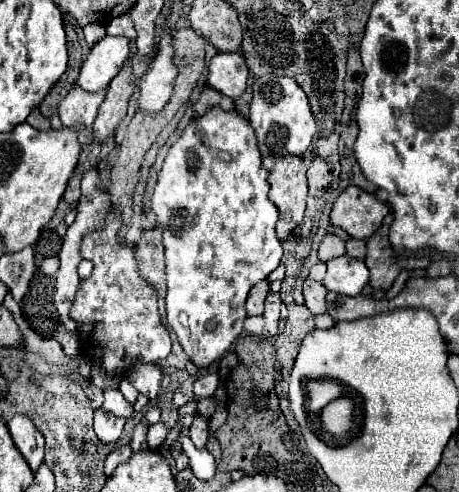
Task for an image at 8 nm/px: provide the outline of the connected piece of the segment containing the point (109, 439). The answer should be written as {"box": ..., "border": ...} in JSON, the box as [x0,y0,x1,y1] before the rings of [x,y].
{"box":[94,409,124,443],"border":[[[102,409],[94,411],[94,431],[98,435],[98,439],[102,443],[116,443],[122,435],[122,427],[124,427],[124,419],[104,413]]]}

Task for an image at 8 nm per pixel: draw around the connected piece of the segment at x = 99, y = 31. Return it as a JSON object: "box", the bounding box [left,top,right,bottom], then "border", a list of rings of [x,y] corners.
{"box":[82,23,106,47],"border":[[[94,23],[86,25],[82,31],[84,31],[84,39],[86,39],[88,47],[92,47],[94,43],[98,43],[98,41],[100,41],[100,39],[106,35],[106,29],[104,29],[104,25],[94,25]]]}

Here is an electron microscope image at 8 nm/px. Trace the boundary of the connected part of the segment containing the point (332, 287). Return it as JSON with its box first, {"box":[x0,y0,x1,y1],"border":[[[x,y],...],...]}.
{"box":[324,255,368,297],"border":[[[342,255],[342,257],[330,259],[326,265],[328,265],[328,271],[324,277],[324,287],[328,291],[336,291],[340,295],[354,297],[368,283],[368,269],[364,261]]]}

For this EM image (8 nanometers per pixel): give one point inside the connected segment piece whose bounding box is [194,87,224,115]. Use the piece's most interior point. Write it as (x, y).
(209, 98)

